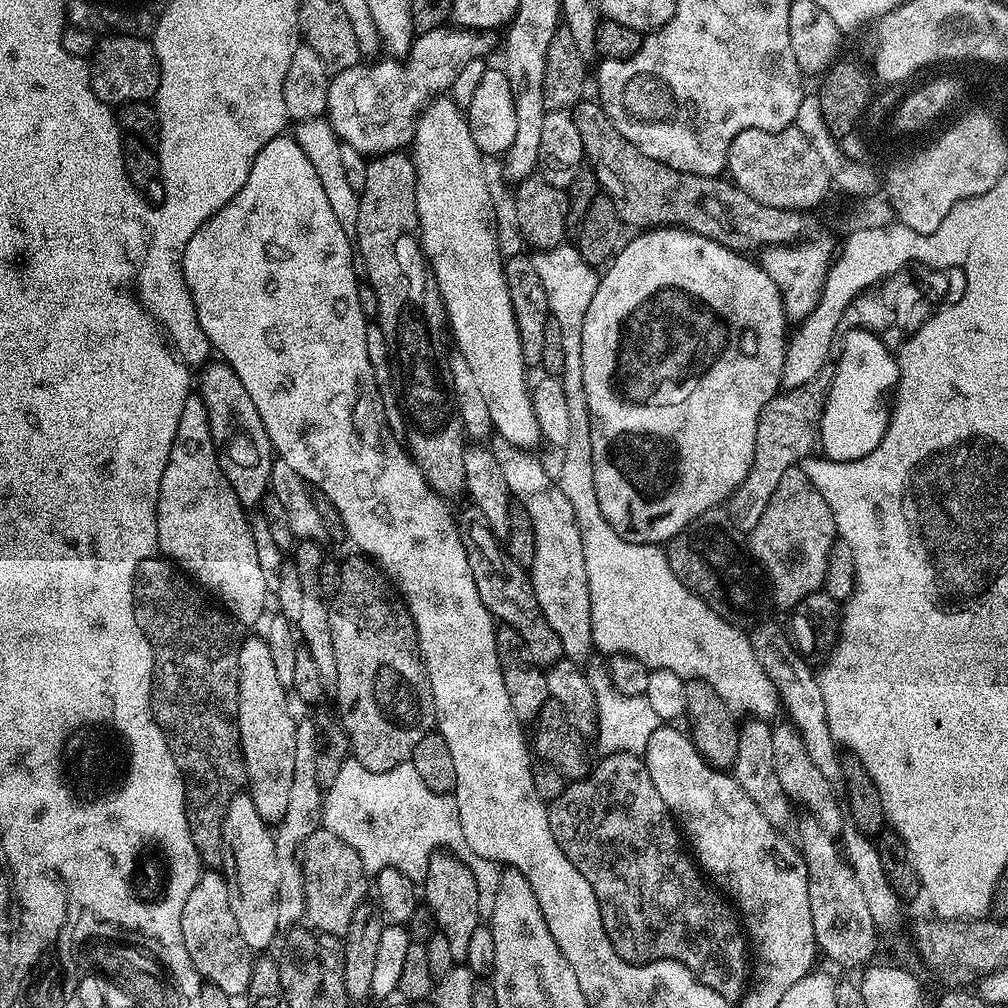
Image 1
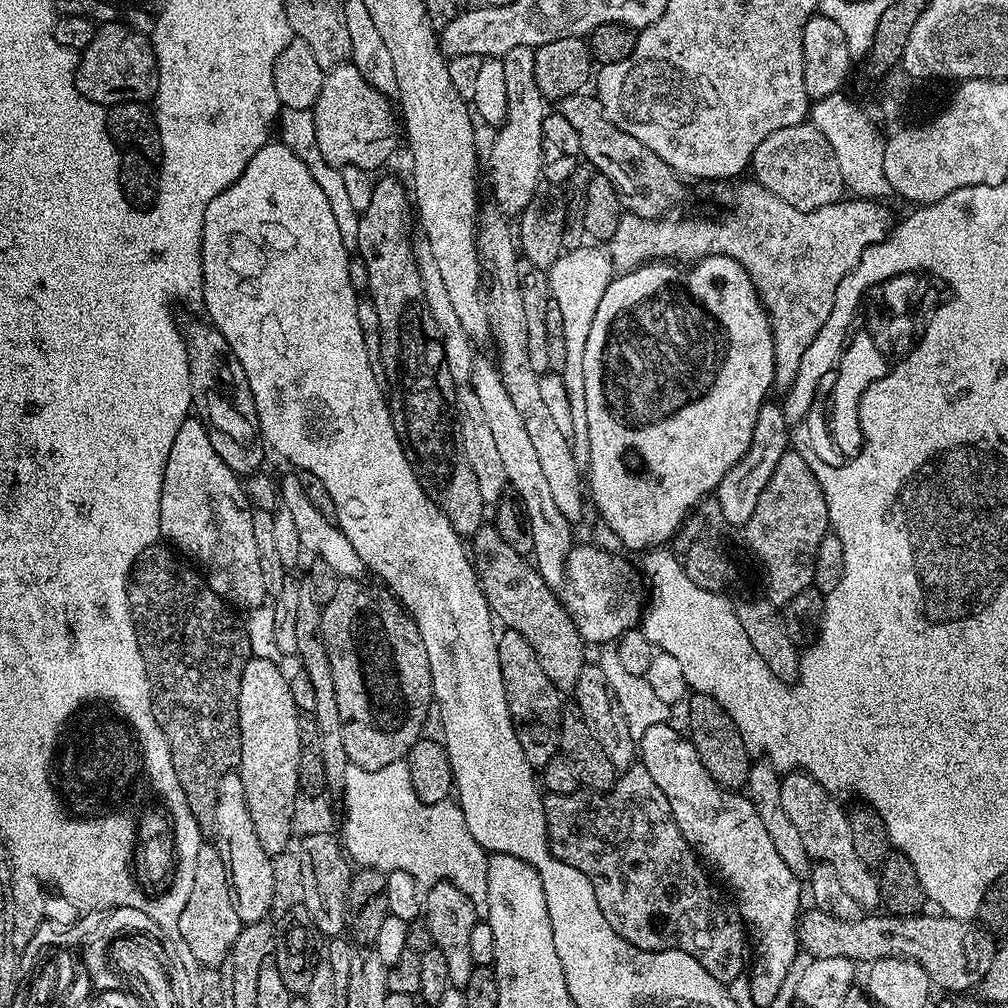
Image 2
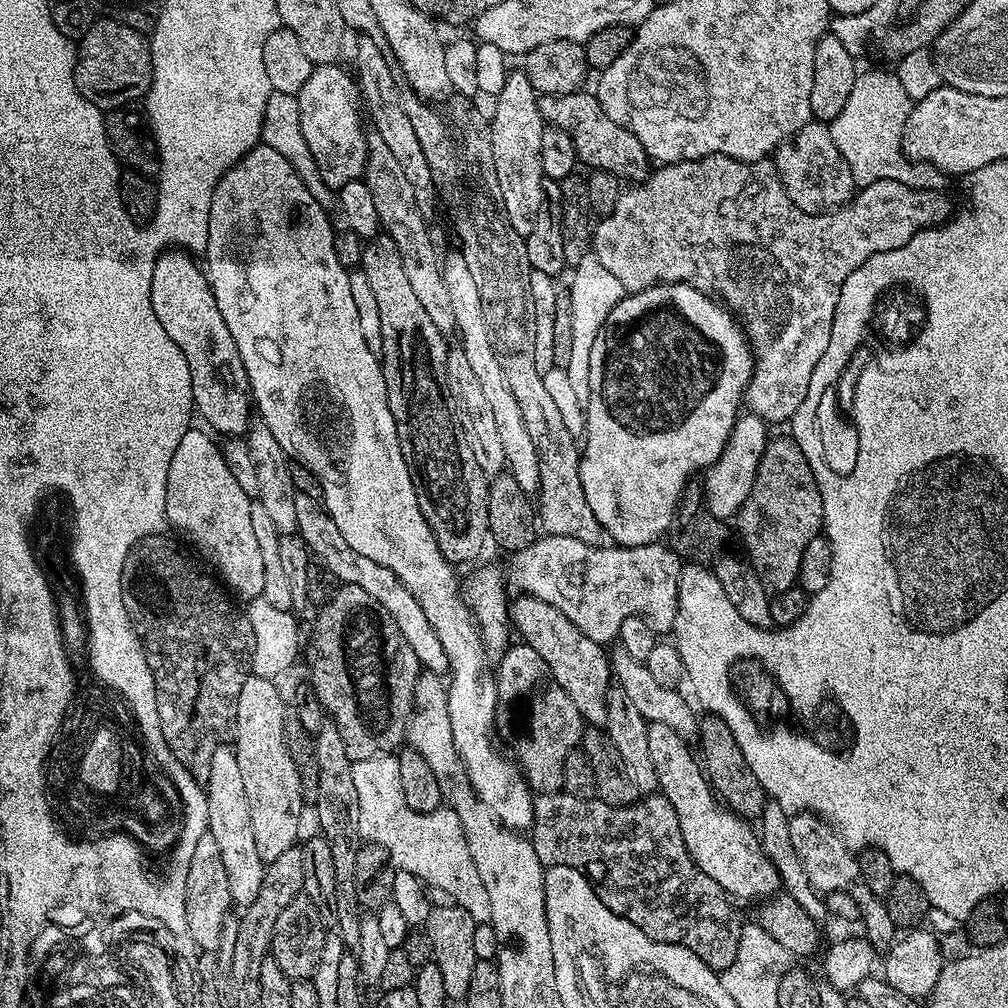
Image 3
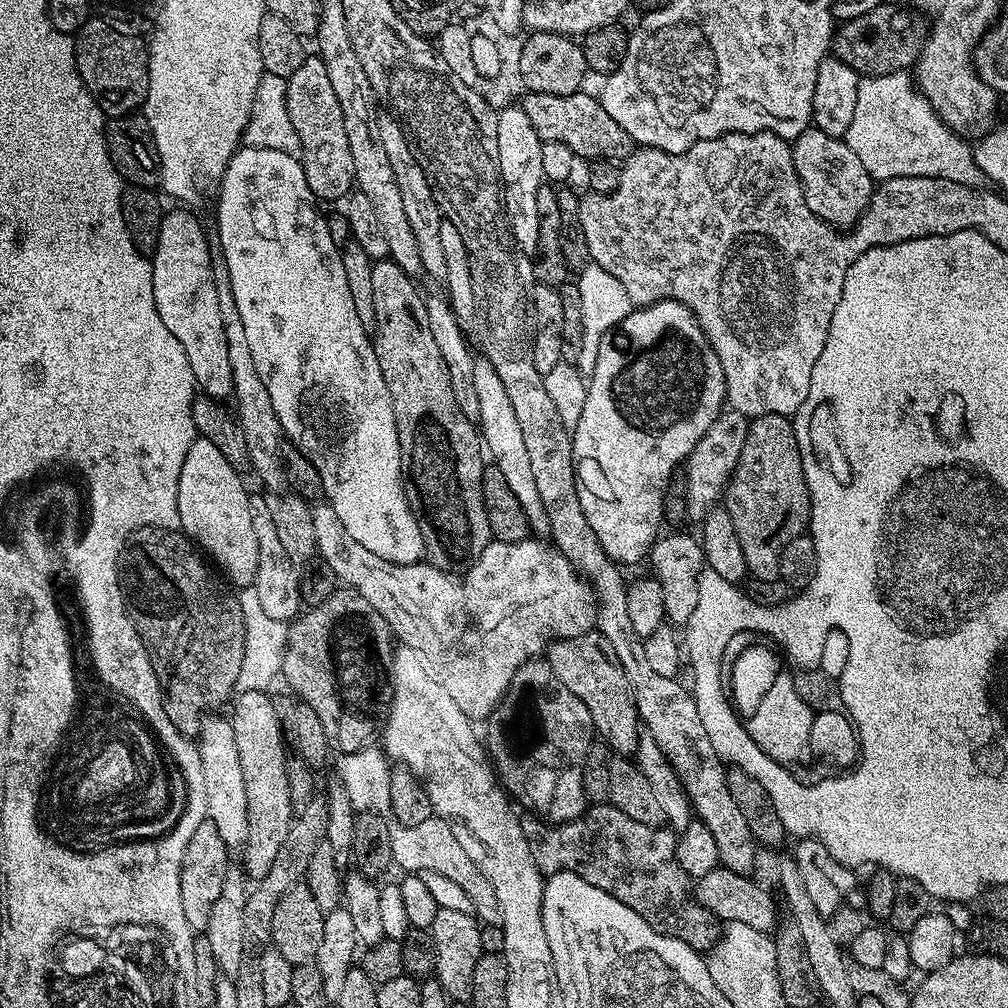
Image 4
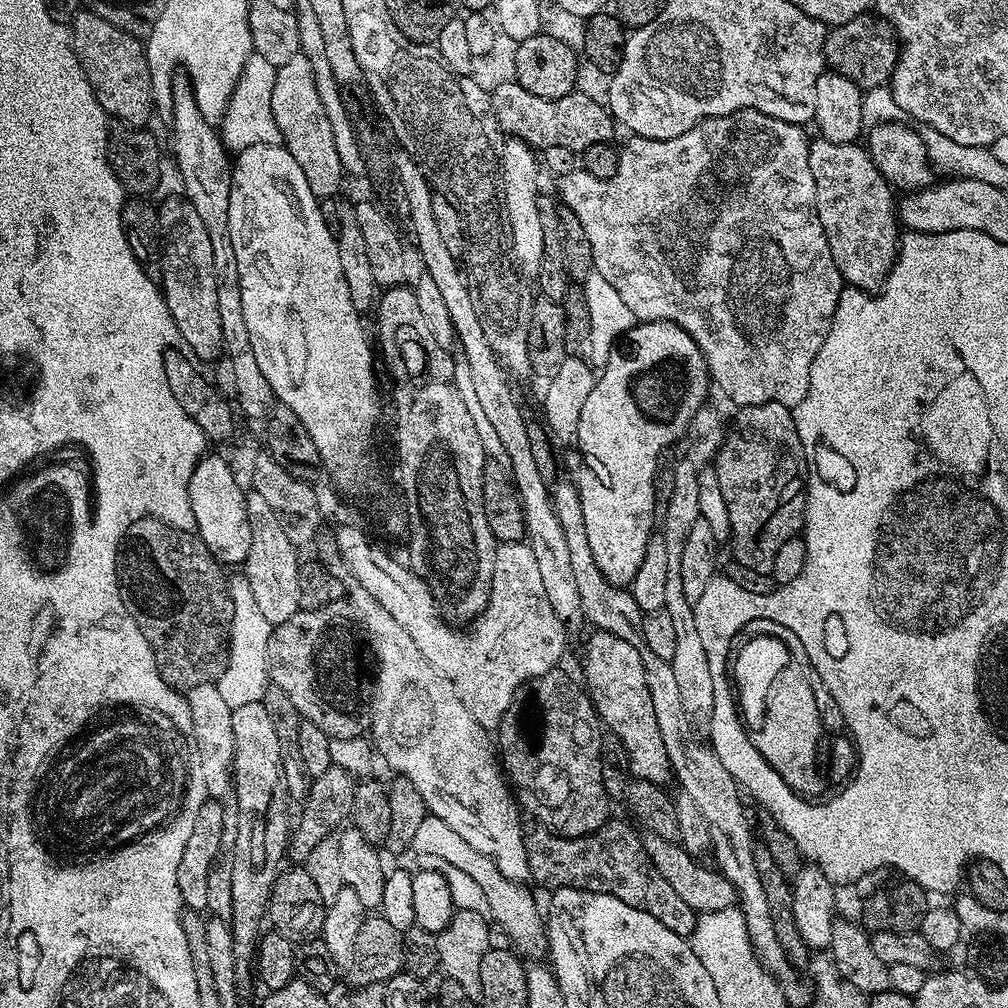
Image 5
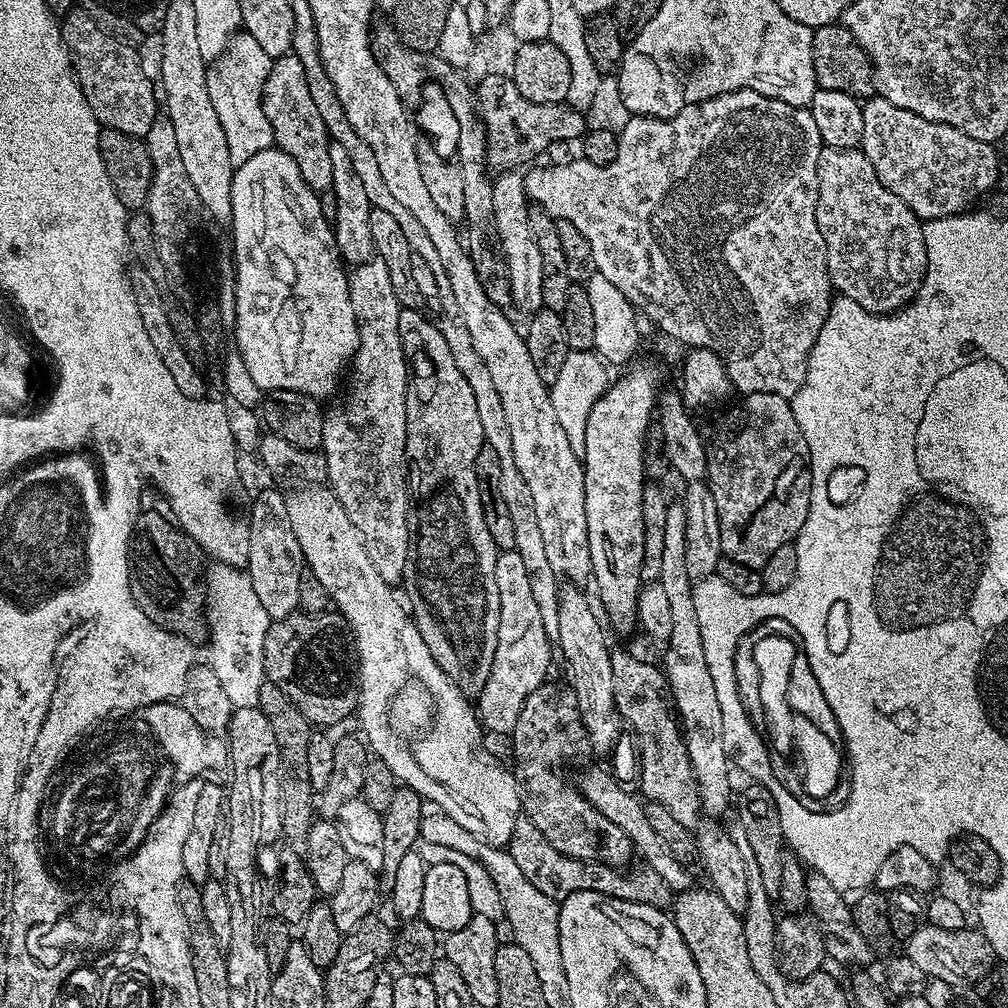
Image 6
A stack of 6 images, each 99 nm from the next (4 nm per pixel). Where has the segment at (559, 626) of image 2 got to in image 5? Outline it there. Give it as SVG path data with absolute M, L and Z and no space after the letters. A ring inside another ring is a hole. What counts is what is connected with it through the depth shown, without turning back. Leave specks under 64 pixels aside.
M599 630L584 644L584 676L582 684L586 689L601 725L609 733L615 733L619 747L627 758L627 770L633 777L649 780L661 786L673 779L674 773L662 733L658 730L658 718L654 718L654 702L650 702L648 675L640 661L640 651L626 638L618 638L609 632Z

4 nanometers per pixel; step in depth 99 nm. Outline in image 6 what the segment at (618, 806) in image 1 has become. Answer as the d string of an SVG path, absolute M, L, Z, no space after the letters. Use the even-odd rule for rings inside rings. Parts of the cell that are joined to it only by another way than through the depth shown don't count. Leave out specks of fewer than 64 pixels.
M523 814L514 822L514 834L510 834L506 851L514 858L514 862L518 862L518 870L522 870L522 874L530 878L532 885L557 902L566 899L570 894L578 894L582 890L606 894L626 902L649 904L662 909L667 909L674 900L672 889L666 886L666 882L662 882L662 878L658 878L658 874L654 874L652 868L639 866L640 868L634 869L633 872L628 872L612 868L608 864L595 864L578 858L570 858L554 850L554 846L546 842L542 830L538 830L538 826L534 826L534 822L530 822Z

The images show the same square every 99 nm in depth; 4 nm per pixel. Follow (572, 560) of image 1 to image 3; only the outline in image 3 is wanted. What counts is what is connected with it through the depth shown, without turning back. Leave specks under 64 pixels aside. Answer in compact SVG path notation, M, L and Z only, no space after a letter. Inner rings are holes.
M459 250L444 252L442 256L444 281L450 298L450 307L454 314L456 332L460 340L458 346L466 354L473 373L478 377L482 391L488 404L492 407L498 438L502 438L502 450L506 454L506 472L530 494L539 493L540 475L538 474L538 456L534 450L534 442L526 431L526 422L522 422L522 410L514 394L510 394L510 386L506 383L506 374L502 374L502 366L498 366L498 358L494 358L494 346L490 346L490 334L486 330L486 318L482 311L482 298L478 298L478 285L466 266L464 253Z

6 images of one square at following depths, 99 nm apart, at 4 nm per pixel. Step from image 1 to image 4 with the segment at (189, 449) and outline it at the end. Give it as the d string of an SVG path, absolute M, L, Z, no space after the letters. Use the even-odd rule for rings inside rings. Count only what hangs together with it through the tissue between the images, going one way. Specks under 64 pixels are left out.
M197 438L190 450L186 450L182 474L178 474L178 514L175 517L179 531L213 565L220 564L219 571L225 577L228 575L237 589L255 585L258 570L258 538L250 522L250 492L244 489L240 476L214 442Z

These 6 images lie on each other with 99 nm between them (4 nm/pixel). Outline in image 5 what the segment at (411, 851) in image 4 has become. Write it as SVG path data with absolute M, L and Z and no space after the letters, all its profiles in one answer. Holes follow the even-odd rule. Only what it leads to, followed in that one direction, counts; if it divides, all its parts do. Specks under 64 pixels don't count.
M431 814L427 816L422 822L422 827L414 833L411 851L413 853L421 852L424 856L433 856L434 859L440 860L441 865L449 864L456 866L458 870L466 870L466 874L470 874L470 878L474 878L474 882L478 882L482 894L486 894L491 919L502 925L506 934L510 934L513 945L517 949L529 948L536 958L545 955L548 938L541 905L540 908L536 905L535 898L524 889L523 883L506 879L496 869L494 862L490 858L486 858L486 854L478 854L478 850L474 850L474 846L470 846L470 842L466 842L466 838L461 838L456 831L450 830L450 826L446 826L446 822L442 822L442 818Z

